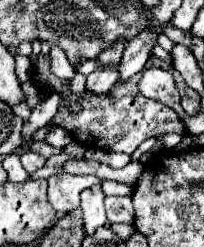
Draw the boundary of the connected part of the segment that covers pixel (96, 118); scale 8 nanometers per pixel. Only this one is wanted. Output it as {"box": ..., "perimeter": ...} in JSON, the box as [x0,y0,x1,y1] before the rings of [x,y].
{"box":[31,53,185,155],"perimeter":[[[43,53],[39,55],[39,61],[33,65],[33,79],[31,81],[35,81],[41,91],[65,93],[65,101],[61,103],[59,113],[51,121],[53,125],[67,129],[73,135],[73,139],[85,143],[87,147],[97,147],[97,149],[105,149],[105,151],[119,151],[119,153],[131,155],[149,137],[159,137],[165,133],[179,133],[179,135],[185,133],[185,125],[179,119],[179,115],[175,115],[175,111],[171,111],[167,105],[163,105],[159,101],[151,101],[139,93],[139,87],[137,87],[139,79],[141,79],[141,73],[137,73],[127,83],[117,83],[115,87],[111,87],[111,91],[107,95],[85,93],[83,101],[81,101],[83,109],[79,115],[69,113],[69,109],[67,109],[69,83],[59,81],[49,73],[49,57],[47,55],[43,55]]]}

